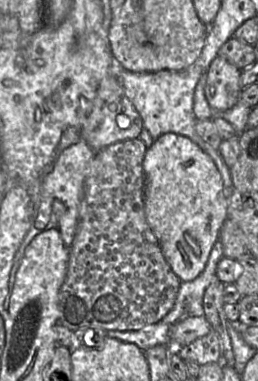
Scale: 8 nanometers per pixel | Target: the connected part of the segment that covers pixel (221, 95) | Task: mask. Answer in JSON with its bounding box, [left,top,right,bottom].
[206,55,241,112]

